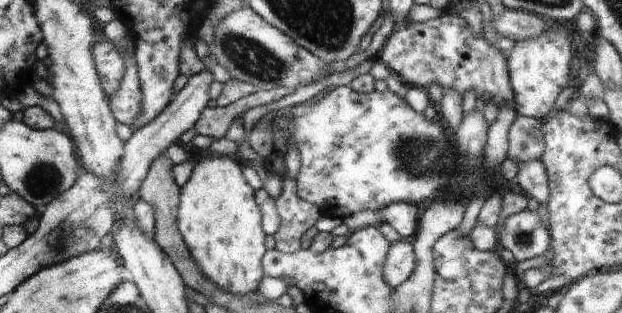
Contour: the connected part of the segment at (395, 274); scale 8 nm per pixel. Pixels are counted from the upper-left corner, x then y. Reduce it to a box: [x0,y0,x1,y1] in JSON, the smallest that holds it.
[383,239,415,289]

